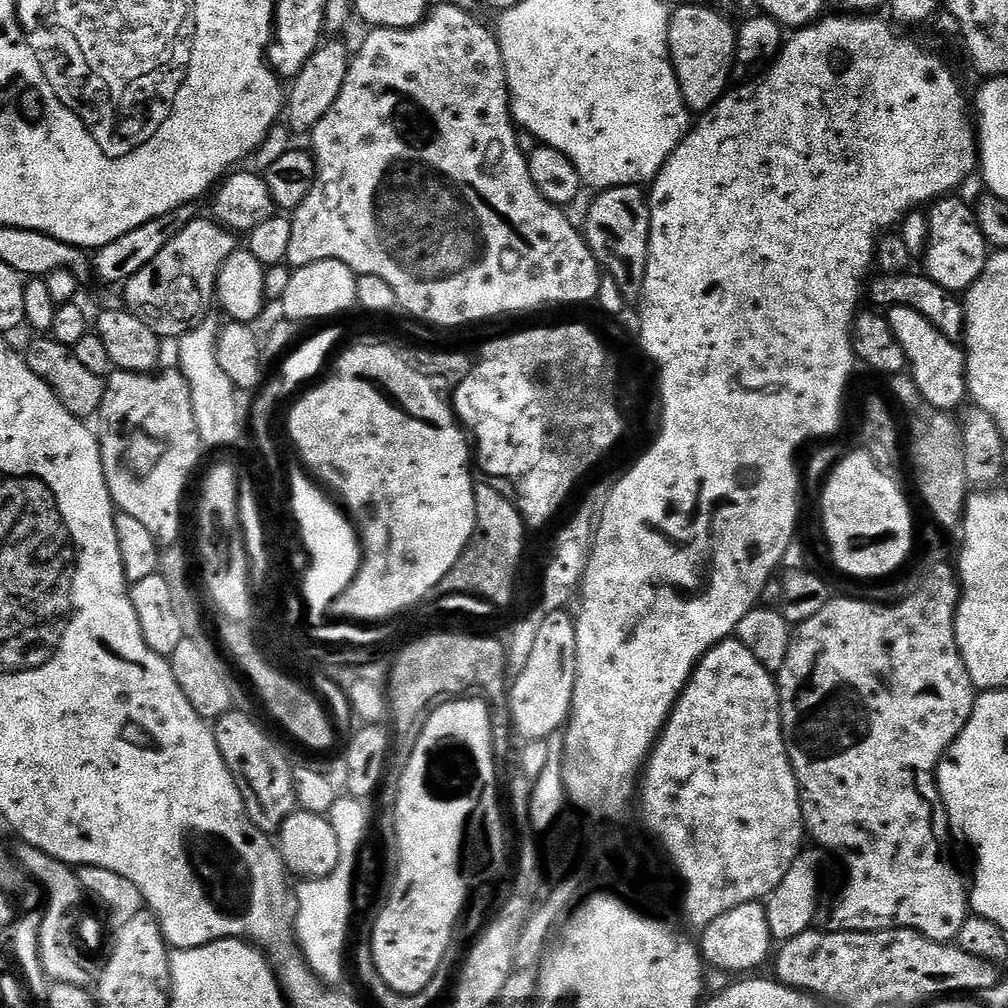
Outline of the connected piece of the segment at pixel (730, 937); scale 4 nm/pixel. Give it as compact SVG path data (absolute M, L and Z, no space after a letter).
M760 902L734 906L734 910L726 910L726 914L718 914L718 918L714 918L714 922L707 924L699 936L698 948L703 959L711 967L720 968L729 974L755 973L752 972L755 968L762 967L767 960L769 963L774 952L770 924L766 922L766 910L764 904Z

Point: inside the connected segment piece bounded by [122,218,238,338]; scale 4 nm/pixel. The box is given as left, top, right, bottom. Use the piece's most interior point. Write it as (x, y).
(170, 295)

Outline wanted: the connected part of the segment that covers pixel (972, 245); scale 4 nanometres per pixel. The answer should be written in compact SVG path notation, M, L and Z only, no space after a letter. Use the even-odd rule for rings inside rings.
M941 198L927 209L928 240L924 245L922 272L948 292L963 294L980 277L990 255L990 246L976 225L973 209L952 199L956 198Z

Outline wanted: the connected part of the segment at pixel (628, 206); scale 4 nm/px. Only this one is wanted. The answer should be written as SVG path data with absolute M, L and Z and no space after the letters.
M631 184L617 188L605 188L588 208L582 223L582 235L589 245L609 244L612 252L624 263L628 280L639 285L644 279L648 261L648 235L650 234L650 212L648 196L643 187Z

